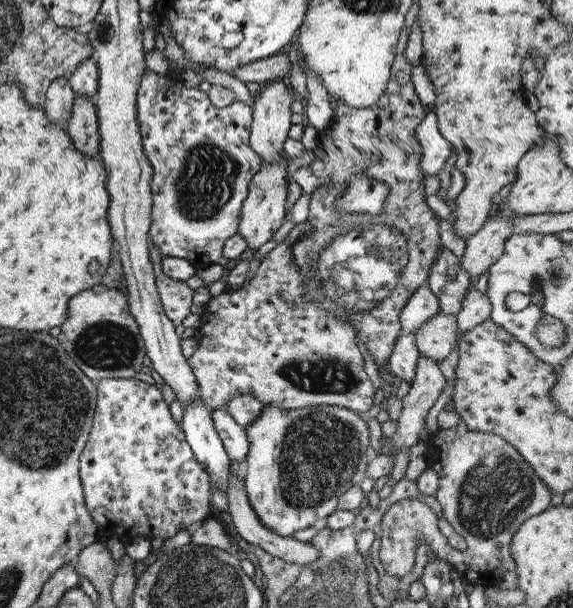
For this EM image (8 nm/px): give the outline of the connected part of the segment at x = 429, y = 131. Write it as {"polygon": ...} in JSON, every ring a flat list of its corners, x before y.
{"polygon":[[425,113,416,126,416,139,422,150,419,168,424,175,436,175,447,162,452,146,439,134,436,116]]}

